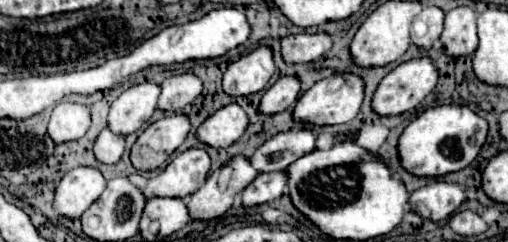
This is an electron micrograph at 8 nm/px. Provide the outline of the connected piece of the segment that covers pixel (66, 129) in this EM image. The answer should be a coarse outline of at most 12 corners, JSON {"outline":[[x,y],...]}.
{"outline":[[74,102],[52,110],[54,144],[78,140],[90,126],[90,110]]}

